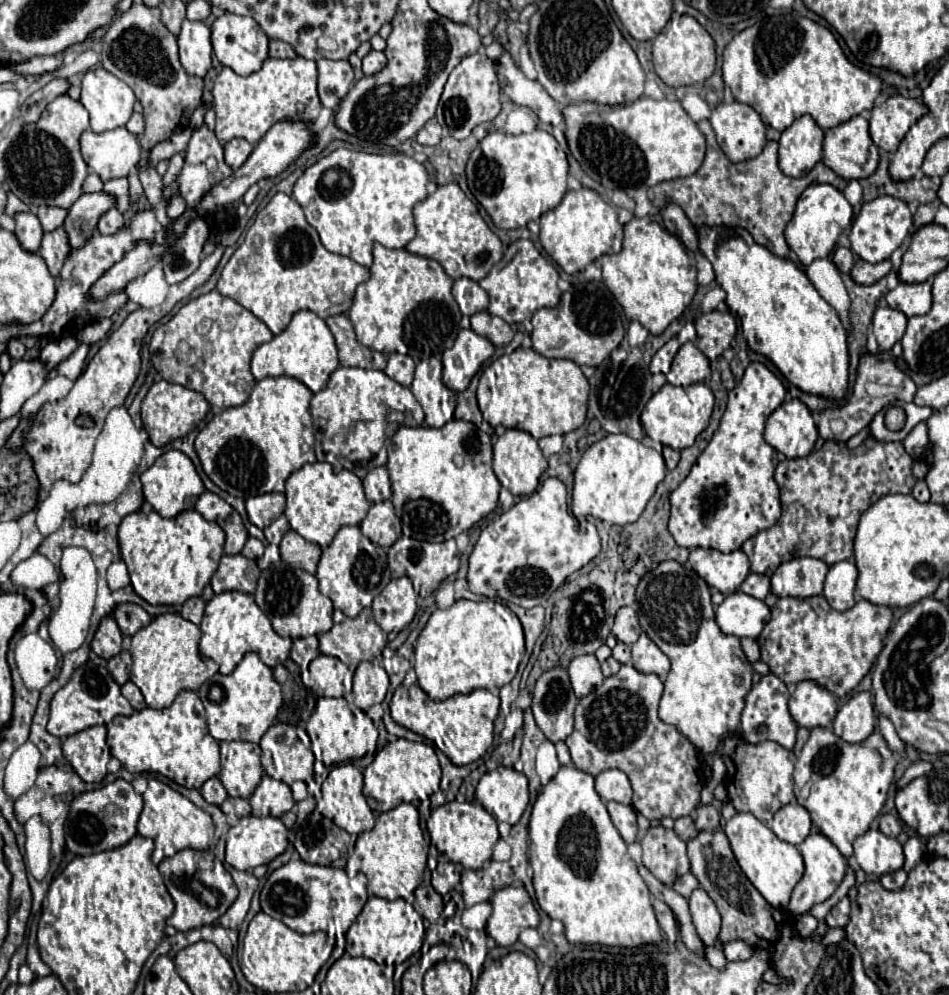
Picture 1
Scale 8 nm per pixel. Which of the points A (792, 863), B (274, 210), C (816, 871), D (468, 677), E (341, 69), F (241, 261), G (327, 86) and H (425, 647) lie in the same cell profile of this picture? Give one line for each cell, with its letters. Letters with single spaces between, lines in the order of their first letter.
A
B F
C
D H
E G

